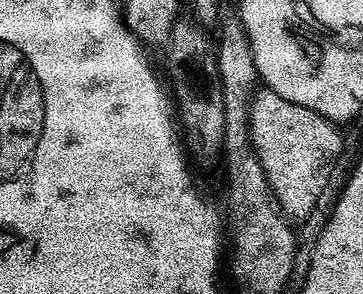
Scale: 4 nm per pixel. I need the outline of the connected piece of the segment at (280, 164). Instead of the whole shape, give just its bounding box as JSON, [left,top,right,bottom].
[249,87,342,219]

